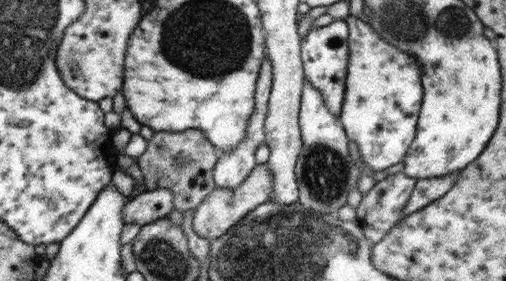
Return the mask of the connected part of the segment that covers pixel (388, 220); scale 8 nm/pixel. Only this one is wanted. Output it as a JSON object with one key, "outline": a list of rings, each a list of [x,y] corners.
{"outline":[[[404,172],[388,175],[386,178],[375,182],[375,186],[364,195],[357,208],[357,223],[362,232],[374,245],[379,243],[390,229],[394,228],[401,219],[400,213],[404,212],[406,203],[414,191],[416,178],[406,175]]]}

